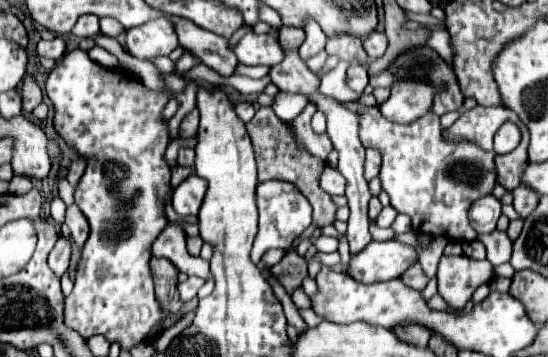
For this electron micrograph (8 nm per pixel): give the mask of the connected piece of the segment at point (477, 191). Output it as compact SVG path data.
M351 102L349 108L359 114L359 136L363 146L375 148L383 156L379 178L381 178L385 192L391 198L391 206L397 208L397 212L403 212L411 218L413 230L417 234L447 236L451 240L475 240L477 232L471 228L467 220L467 210L477 198L491 194L497 184L493 152L485 152L477 148L475 144L467 144L467 142L447 142L441 136L439 116L433 112L411 124L393 124L393 122L385 122L385 118L379 114L377 105L361 106L361 104Z

